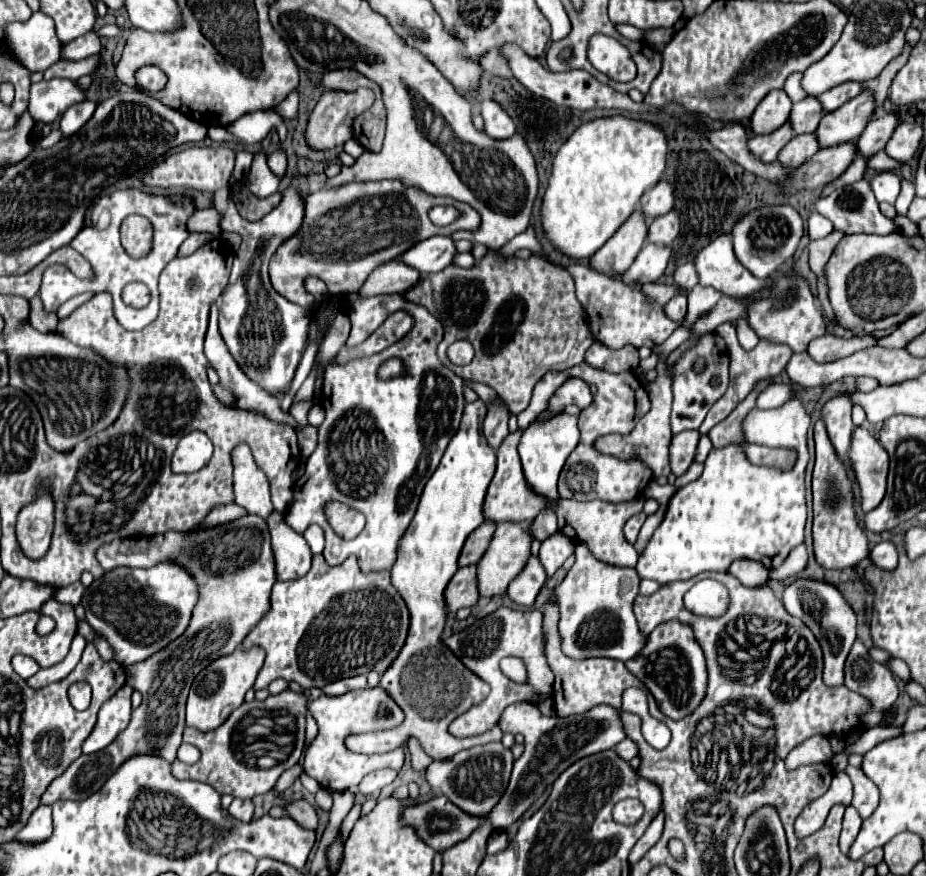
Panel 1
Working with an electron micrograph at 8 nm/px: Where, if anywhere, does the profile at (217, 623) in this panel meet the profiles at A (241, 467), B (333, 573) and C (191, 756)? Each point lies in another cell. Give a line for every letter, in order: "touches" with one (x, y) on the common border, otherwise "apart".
A: touches (258, 515)
B: touches (263, 616)
C: touches (177, 750)

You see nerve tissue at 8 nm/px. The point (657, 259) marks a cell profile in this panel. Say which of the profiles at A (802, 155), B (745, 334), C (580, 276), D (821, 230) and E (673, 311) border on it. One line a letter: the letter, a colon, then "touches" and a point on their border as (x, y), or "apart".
A: apart
B: apart
C: touches (627, 284)
D: apart
E: apart

